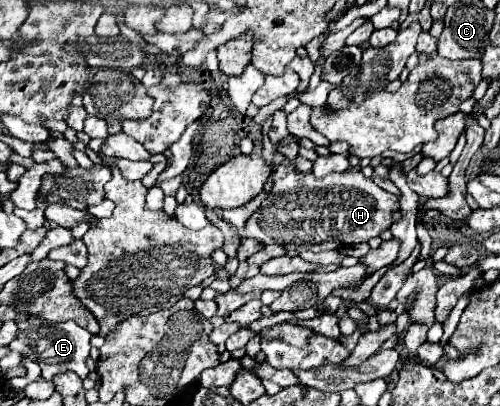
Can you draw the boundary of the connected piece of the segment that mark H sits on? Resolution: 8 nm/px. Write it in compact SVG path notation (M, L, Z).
M297 145L285 147L281 153L287 155L289 163L277 167L273 189L245 225L245 237L253 237L263 245L277 243L285 251L321 253L369 241L389 229L391 214L399 209L399 201L397 196L383 191L373 179L353 171L331 173L325 179L315 179L311 173L299 173L291 163L297 157Z

